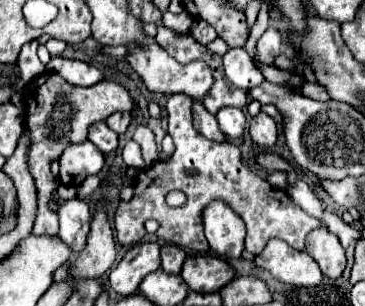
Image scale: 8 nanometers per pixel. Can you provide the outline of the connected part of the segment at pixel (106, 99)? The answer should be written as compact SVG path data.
M43 73L33 83L27 83L25 91L25 117L27 127L31 129L31 149L29 149L29 171L35 179L39 207L33 223L33 235L55 235L57 233L57 213L47 209L47 203L53 199L53 191L57 189L59 178L51 172L51 161L59 159L63 149L69 143L79 143L87 139L87 129L95 121L107 119L115 111L131 111L133 99L129 91L109 79L95 83L93 87L75 87L63 81L57 73Z

